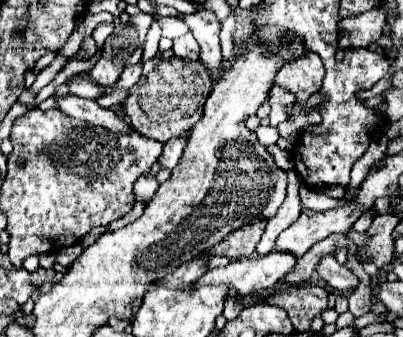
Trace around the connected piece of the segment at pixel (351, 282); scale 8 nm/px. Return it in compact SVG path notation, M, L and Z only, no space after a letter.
M332 254L320 258L316 272L330 288L338 292L350 292L358 286L358 278L344 264L338 264Z

